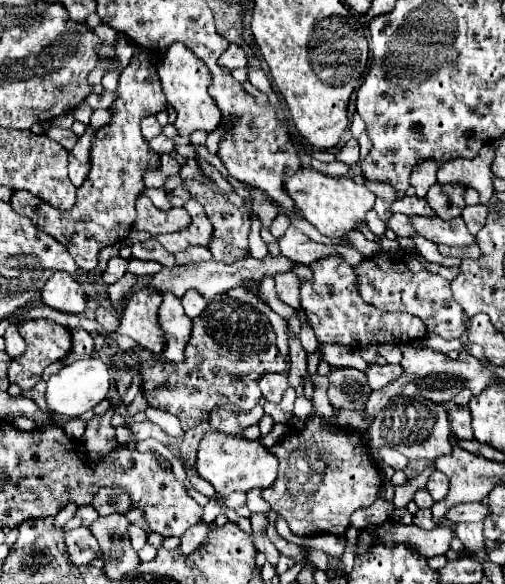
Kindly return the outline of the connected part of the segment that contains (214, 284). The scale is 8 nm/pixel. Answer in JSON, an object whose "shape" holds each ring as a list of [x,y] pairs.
{"shape":[[[251,256],[243,258],[243,260],[237,260],[233,264],[223,264],[223,262],[203,262],[203,264],[189,264],[189,266],[175,266],[175,268],[163,268],[161,272],[157,272],[149,286],[153,290],[157,290],[159,294],[165,294],[165,292],[173,292],[177,298],[181,298],[187,290],[197,290],[203,298],[211,300],[215,296],[223,296],[229,288],[233,286],[241,286],[243,282],[247,280],[255,280],[255,282],[261,282],[263,276],[267,274],[277,274],[277,272],[285,272],[285,268],[293,268],[293,262],[287,260],[285,256],[277,256],[277,258],[271,258],[267,256],[265,260],[255,260]]]}

